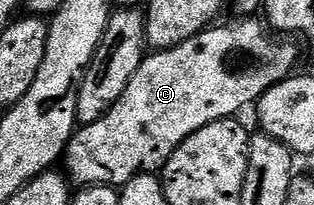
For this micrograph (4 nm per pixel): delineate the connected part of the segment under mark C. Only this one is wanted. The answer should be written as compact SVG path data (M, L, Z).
M245 16L240 20L233 21L237 22L231 23L230 26L221 26L222 24L214 25L208 30L204 30L202 34L196 34L191 40L187 40L175 48L171 48L170 50L158 50L142 58L141 67L135 72L135 76L131 76L131 84L127 84L127 89L123 92L123 96L119 96L119 100L109 109L107 116L103 116L99 120L95 120L86 126L81 126L80 129L74 133L63 155L64 173L68 175L74 183L77 181L76 185L78 187L116 186L120 188L124 186L126 182L130 182L136 174L160 171L162 167L164 167L165 161L175 152L175 148L179 148L179 144L183 144L183 140L187 140L195 132L199 132L199 128L207 128L207 124L215 124L224 118L240 115L239 112L244 106L252 107L257 99L262 98L272 86L279 84L283 80L294 77L296 70L293 69L297 66L297 46L293 42L296 41L274 32L257 16Z

